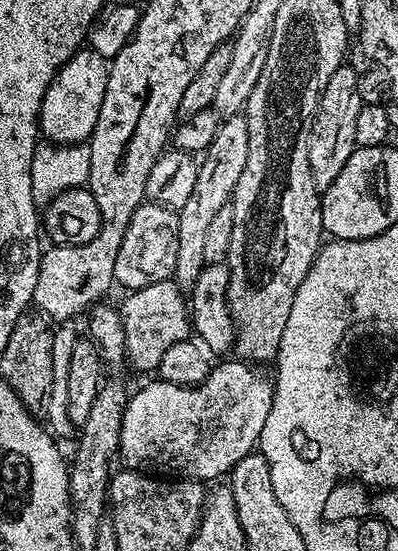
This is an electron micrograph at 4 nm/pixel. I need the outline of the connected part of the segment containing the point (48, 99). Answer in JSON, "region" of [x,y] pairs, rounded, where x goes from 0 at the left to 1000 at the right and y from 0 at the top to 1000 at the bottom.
{"region":[[[236,93],[188,96],[151,122],[113,165],[98,203],[98,232],[121,258],[186,263],[226,250],[244,223],[244,201],[254,201],[254,180],[264,180],[271,123],[271,105],[246,103]]]}

